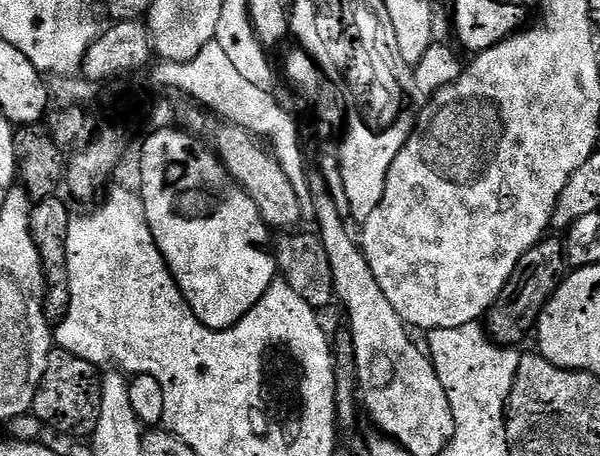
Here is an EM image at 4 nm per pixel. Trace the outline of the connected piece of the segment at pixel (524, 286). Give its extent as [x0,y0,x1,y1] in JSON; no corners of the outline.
[486,238,566,346]

